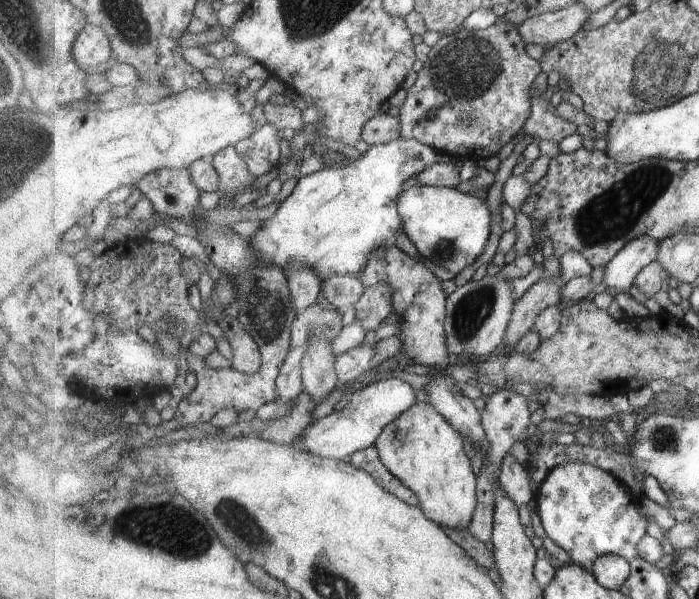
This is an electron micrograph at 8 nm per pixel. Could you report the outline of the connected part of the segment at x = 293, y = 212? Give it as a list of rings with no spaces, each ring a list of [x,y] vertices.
[[[403,136],[389,143],[373,145],[359,161],[325,166],[317,173],[300,177],[293,193],[278,205],[275,215],[262,221],[258,226],[259,231],[246,238],[249,238],[250,244],[266,263],[275,263],[287,277],[291,276],[297,263],[310,265],[323,279],[333,275],[357,275],[363,271],[376,250],[394,246],[400,230],[405,230],[399,209],[399,198],[404,192],[402,184],[410,178],[416,178],[429,166],[450,162],[456,162],[456,158],[445,155],[419,140]]]

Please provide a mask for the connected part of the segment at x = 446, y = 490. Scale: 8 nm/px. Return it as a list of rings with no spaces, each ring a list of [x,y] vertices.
[[[426,401],[391,422],[375,444],[384,464],[416,492],[424,512],[446,530],[467,531],[479,508],[479,476],[464,448],[464,438],[458,428]]]

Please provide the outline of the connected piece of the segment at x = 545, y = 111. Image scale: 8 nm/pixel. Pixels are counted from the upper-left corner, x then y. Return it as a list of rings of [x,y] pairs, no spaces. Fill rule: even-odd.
[[[535,93],[533,97],[535,106],[527,125],[519,132],[520,136],[529,135],[540,137],[555,143],[562,142],[566,136],[572,136],[578,132],[578,125],[560,118],[556,114],[556,107],[550,101],[544,100],[544,96]]]

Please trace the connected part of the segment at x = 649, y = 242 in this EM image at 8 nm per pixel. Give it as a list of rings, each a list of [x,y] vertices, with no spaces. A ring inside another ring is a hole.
[[[651,236],[632,241],[607,264],[603,288],[610,292],[630,294],[640,272],[658,258],[660,247],[661,242]]]

